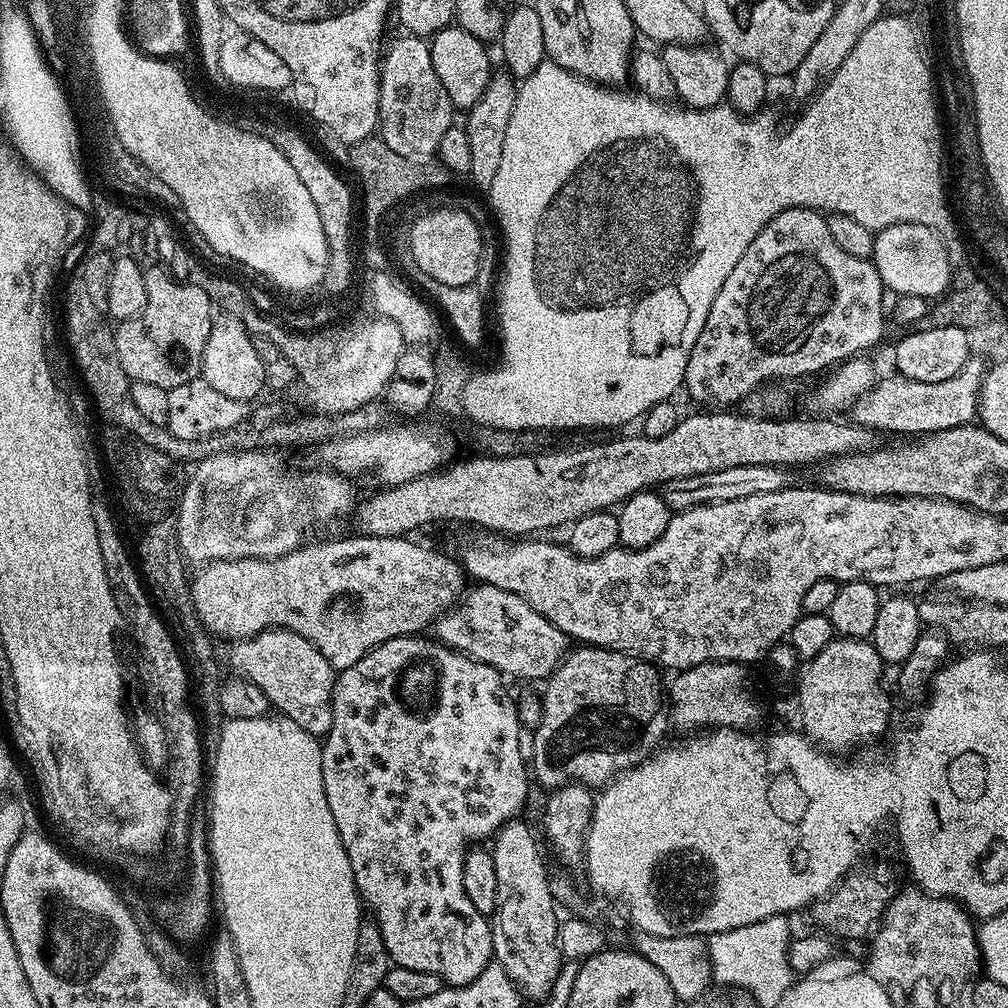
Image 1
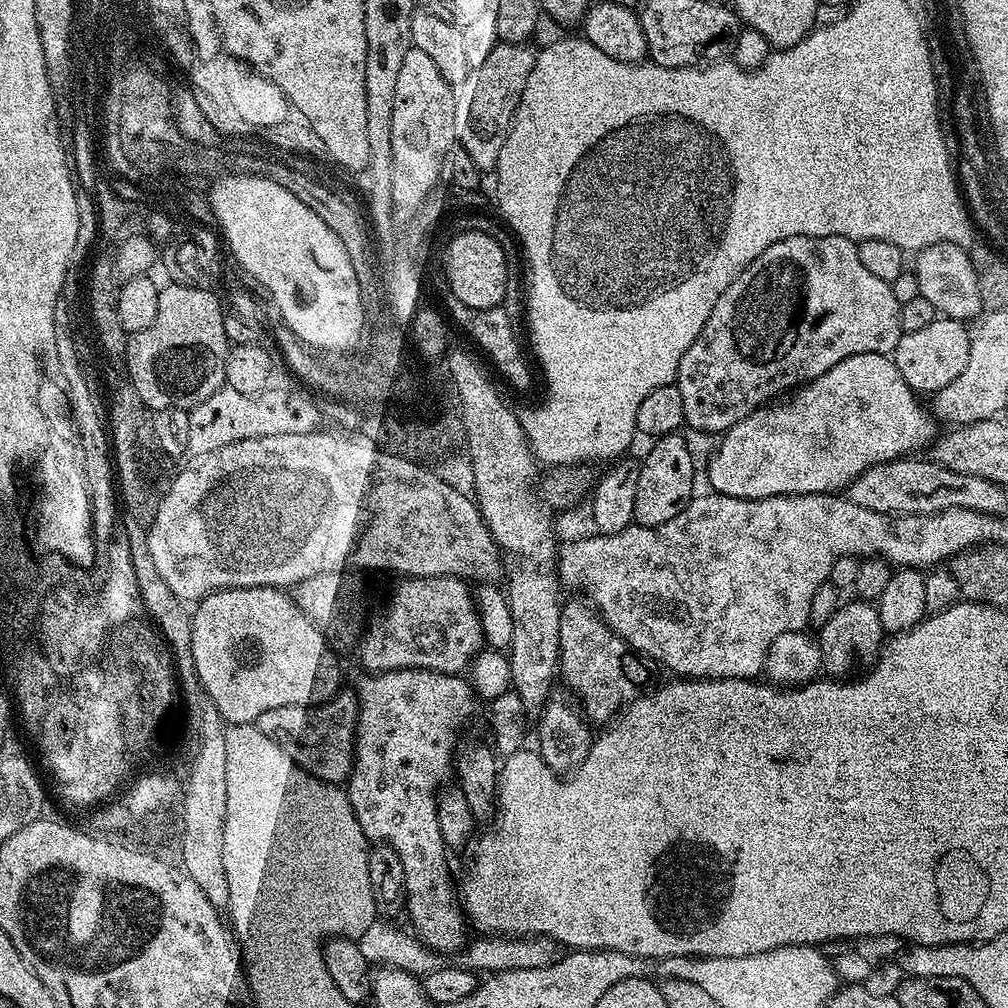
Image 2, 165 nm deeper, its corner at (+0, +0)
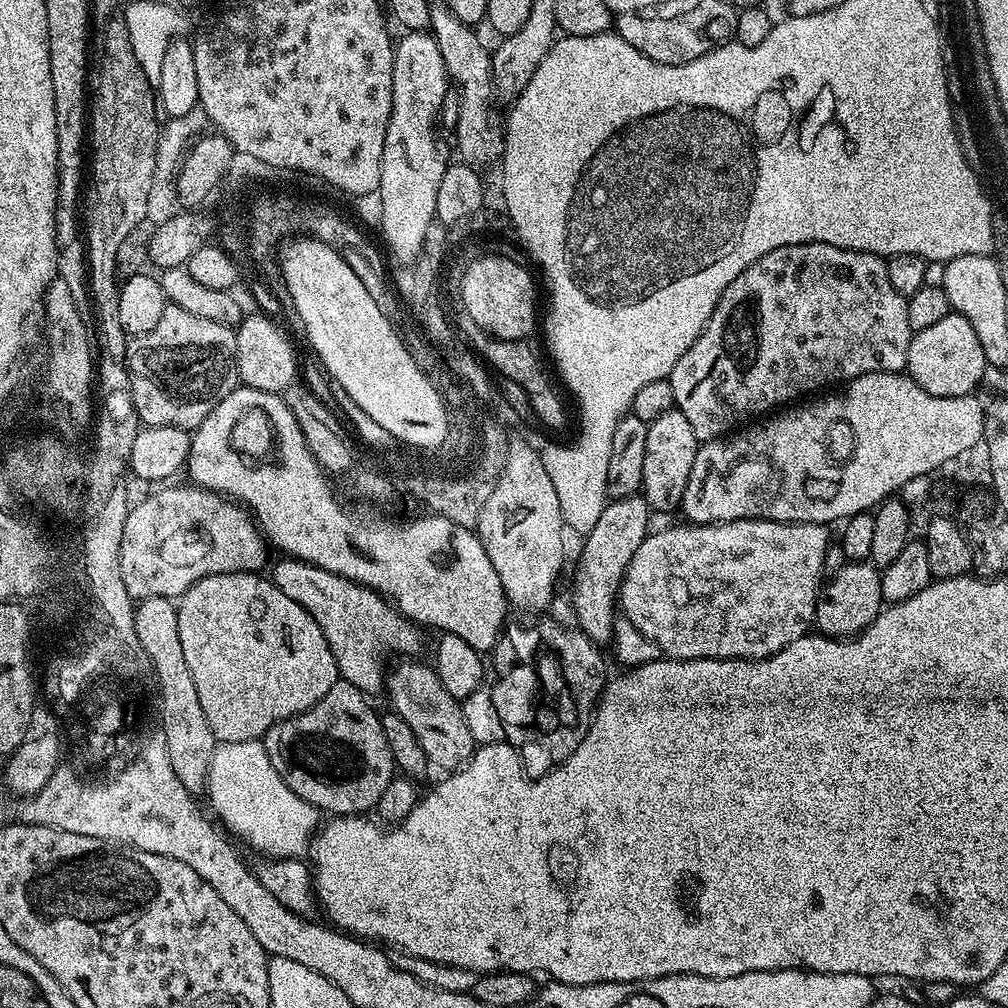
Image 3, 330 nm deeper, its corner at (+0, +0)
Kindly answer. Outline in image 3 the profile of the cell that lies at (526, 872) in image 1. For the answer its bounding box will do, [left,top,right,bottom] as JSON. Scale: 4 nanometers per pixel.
[386,662,478,770]

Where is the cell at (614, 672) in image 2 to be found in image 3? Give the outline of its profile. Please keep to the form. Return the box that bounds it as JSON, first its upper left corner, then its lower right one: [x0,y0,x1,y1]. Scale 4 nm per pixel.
[572,494,650,646]

